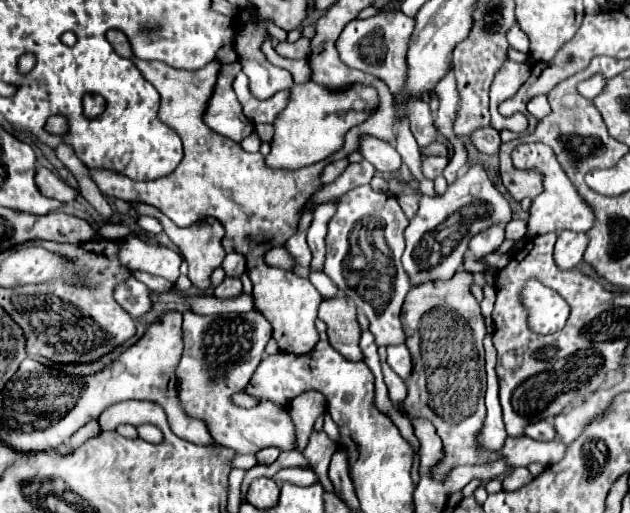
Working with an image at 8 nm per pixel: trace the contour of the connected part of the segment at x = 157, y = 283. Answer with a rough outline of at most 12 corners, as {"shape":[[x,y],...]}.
{"shape":[[130,271],[136,280],[151,291],[161,293],[172,287],[162,277],[143,271]]}

